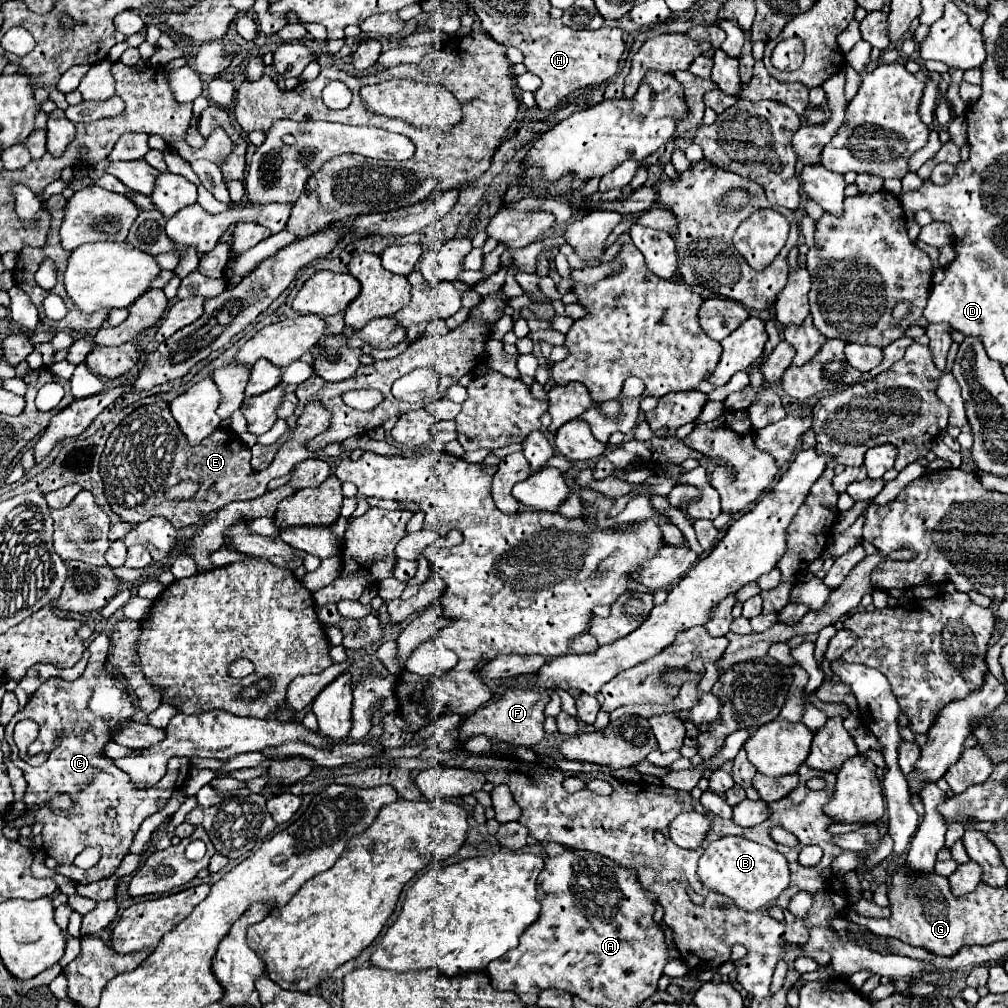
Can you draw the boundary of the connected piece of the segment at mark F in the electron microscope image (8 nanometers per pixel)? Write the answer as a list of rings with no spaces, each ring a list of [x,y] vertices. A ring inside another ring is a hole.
[[[509,689],[493,705],[485,705],[485,707],[477,709],[473,715],[469,715],[467,719],[463,719],[457,741],[459,741],[459,745],[463,745],[465,741],[469,741],[475,735],[485,735],[491,741],[491,745],[507,743],[513,747],[533,747],[545,735],[543,709],[547,703],[549,703],[549,693],[541,693],[535,689]]]

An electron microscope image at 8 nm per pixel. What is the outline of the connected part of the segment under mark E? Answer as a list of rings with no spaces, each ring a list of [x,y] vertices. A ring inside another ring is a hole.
[[[159,401],[153,405],[143,405],[127,415],[109,435],[105,451],[101,455],[99,473],[103,477],[105,497],[113,513],[117,513],[127,523],[141,523],[149,517],[165,517],[175,529],[183,529],[187,525],[201,523],[209,513],[219,511],[223,505],[231,501],[247,501],[261,497],[271,479],[285,477],[299,461],[309,457],[319,457],[313,451],[307,451],[305,443],[323,433],[331,425],[331,413],[319,405],[319,401],[311,401],[305,405],[303,413],[297,417],[297,427],[291,437],[281,445],[270,466],[255,473],[249,465],[251,451],[241,443],[237,433],[231,429],[219,427],[211,433],[201,445],[191,447],[185,441],[177,421],[169,413],[169,405]],[[181,481],[197,481],[201,487],[193,499],[187,501],[169,501],[165,499],[165,489],[177,485]]]

